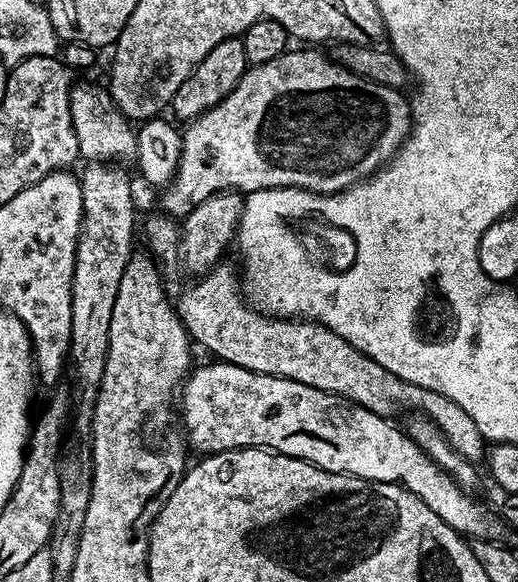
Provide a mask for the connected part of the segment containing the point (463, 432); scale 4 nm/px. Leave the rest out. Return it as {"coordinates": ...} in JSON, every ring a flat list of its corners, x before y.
{"coordinates":[[224,263,217,264,192,283,181,295,180,302,175,302,174,308,189,338,197,346,200,344,209,349,213,358,262,375,306,383,306,387,353,401,379,417,391,418,399,409,419,411,436,424,446,443,450,443,458,455,473,463,485,460,486,442,478,431,478,423,474,423,454,399,446,399,446,395,438,395,438,391,426,391,426,387,414,387,414,383,390,375,386,367,374,363,372,357,350,347,342,335,334,335,334,331,316,321,264,316,248,304,237,270,235,273]]}

